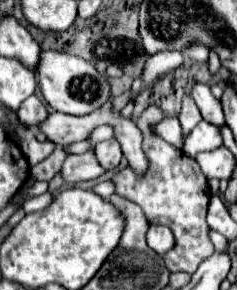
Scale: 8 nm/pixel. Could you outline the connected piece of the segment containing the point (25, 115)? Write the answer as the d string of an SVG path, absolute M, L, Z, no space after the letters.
M36 94L28 96L28 98L20 104L20 108L18 108L18 118L20 118L22 122L26 122L28 126L40 124L46 116L48 116L48 112L46 112L44 104L40 102L40 98L38 98Z

